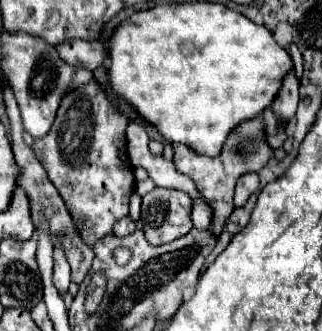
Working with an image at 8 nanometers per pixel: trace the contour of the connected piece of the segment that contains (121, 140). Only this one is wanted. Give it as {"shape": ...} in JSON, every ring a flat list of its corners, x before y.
{"shape":[[91,80,89,84,71,90,61,100,51,130,31,146,67,204,71,218,83,222,79,234,89,246,101,236,107,236,121,216,129,214,129,196,135,192,135,178,127,158,127,124,129,120,109,102,105,90]]}

